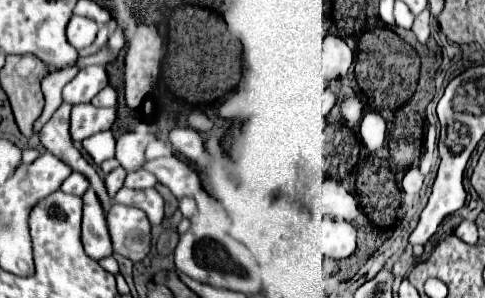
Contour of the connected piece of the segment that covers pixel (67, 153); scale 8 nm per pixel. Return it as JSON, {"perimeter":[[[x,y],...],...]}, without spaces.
{"perimeter":[[[63,102],[55,114],[51,116],[51,120],[43,126],[39,138],[41,138],[41,144],[51,152],[55,154],[59,160],[63,160],[65,164],[69,164],[73,170],[81,170],[89,182],[91,182],[91,188],[97,192],[101,204],[105,210],[111,208],[111,200],[109,196],[105,194],[105,184],[103,180],[97,176],[95,168],[87,164],[87,160],[81,156],[81,152],[73,146],[71,142],[71,136],[69,136],[69,112],[71,112],[71,104]]]}

